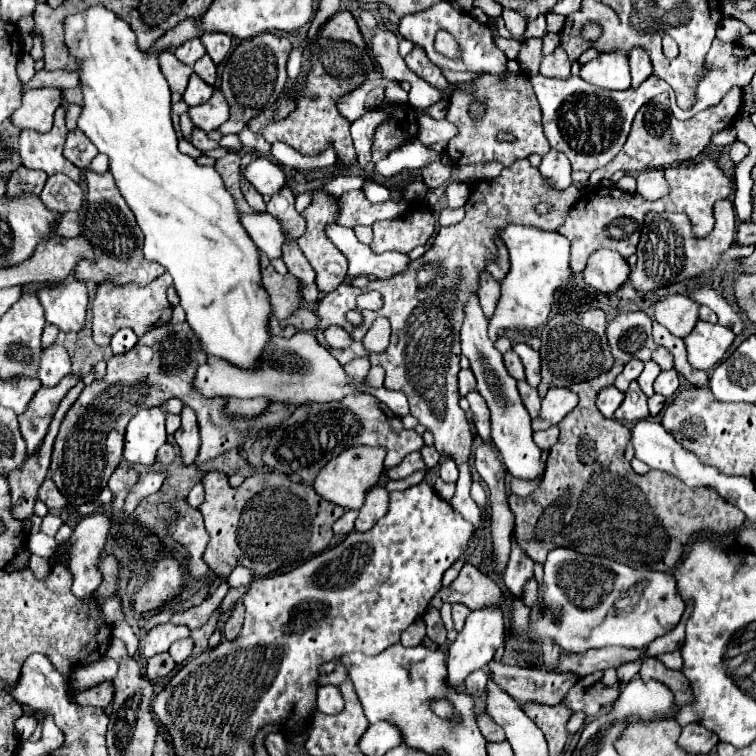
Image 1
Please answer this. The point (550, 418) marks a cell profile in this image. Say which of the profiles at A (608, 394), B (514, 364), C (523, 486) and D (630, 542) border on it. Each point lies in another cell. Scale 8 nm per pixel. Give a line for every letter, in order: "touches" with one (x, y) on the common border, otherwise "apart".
A: apart
B: apart
C: apart
D: touches (574, 407)

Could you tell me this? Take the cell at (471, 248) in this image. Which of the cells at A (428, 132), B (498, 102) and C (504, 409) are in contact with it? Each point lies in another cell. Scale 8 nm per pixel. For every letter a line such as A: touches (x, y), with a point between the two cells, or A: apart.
A: apart
B: touches (515, 160)
C: touches (462, 321)

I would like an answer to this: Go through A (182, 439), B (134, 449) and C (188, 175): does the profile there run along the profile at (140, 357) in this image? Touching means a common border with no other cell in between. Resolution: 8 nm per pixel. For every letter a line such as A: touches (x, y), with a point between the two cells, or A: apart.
A: touches (198, 429)
B: touches (129, 422)
C: touches (196, 338)

